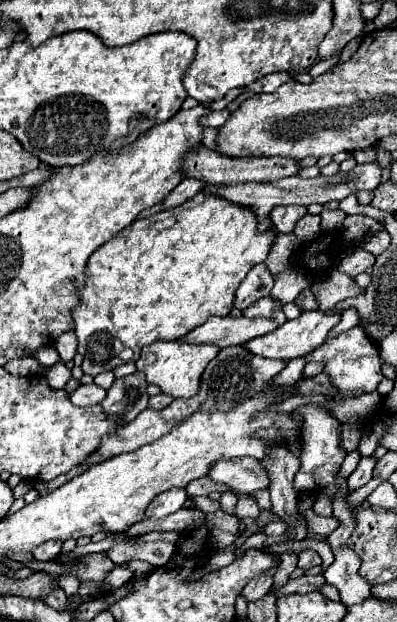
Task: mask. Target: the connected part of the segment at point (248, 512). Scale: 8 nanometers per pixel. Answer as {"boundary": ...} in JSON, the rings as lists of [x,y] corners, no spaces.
{"boundary":[[[240,498],[240,500],[238,500],[238,506],[236,506],[236,514],[238,514],[240,520],[244,520],[244,518],[258,520],[260,508],[254,498]]]}

